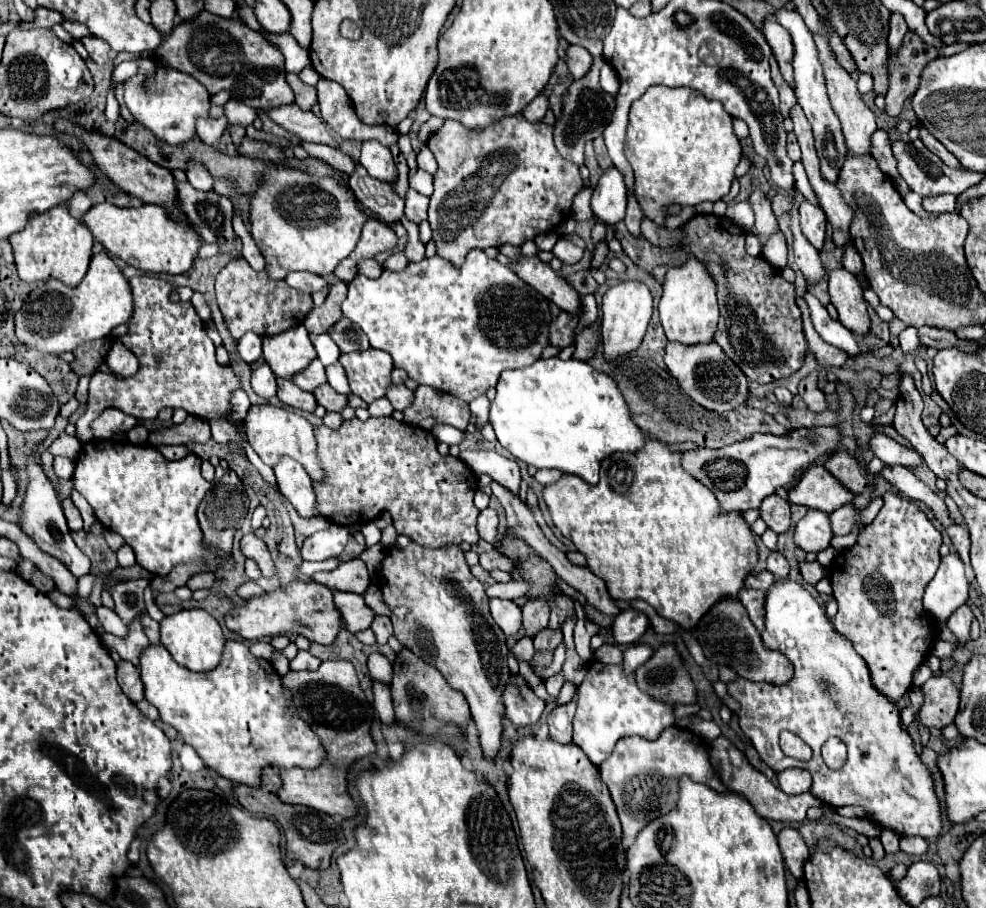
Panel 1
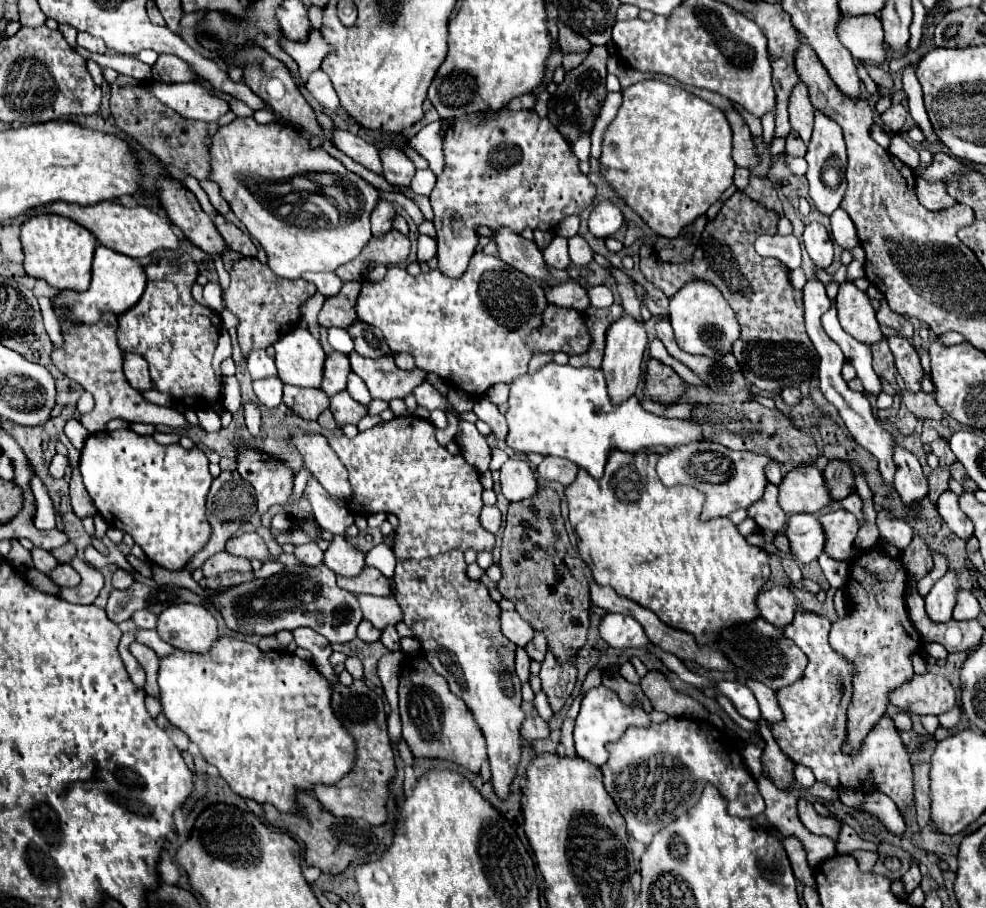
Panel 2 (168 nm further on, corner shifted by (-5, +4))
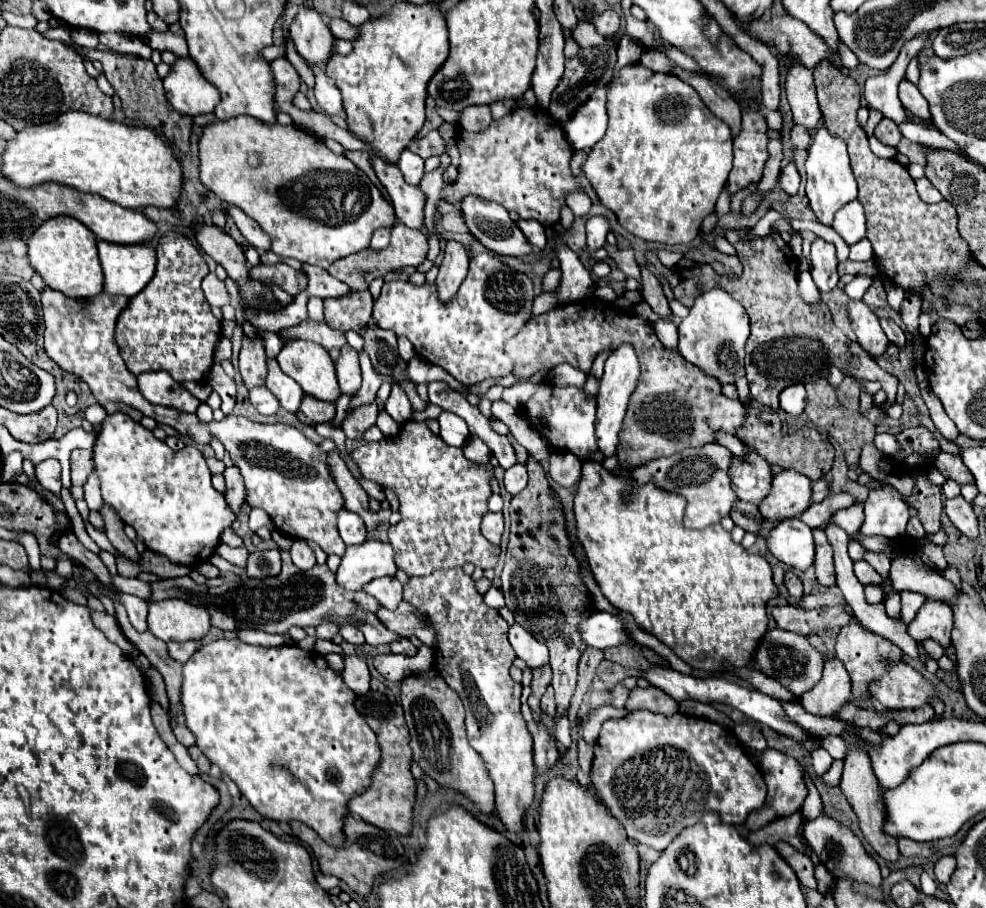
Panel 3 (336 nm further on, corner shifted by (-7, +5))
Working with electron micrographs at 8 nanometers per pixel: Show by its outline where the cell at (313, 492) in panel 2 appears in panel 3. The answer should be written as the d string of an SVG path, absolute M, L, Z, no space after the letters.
M345 508L337 510L337 528L343 538L343 542L349 544L361 544L367 540L367 528L359 514L353 514Z

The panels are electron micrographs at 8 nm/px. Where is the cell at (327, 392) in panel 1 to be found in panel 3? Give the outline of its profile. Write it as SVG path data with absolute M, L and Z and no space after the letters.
M375 402L369 406L357 406L357 408L349 410L341 424L347 438L363 438L363 432L375 424L377 412L379 412L379 408Z

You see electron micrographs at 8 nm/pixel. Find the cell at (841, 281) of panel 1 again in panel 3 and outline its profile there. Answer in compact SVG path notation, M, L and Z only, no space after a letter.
M849 300L847 314L861 348L867 350L871 356L881 356L887 350L889 340L881 330L881 324L875 312L863 300Z

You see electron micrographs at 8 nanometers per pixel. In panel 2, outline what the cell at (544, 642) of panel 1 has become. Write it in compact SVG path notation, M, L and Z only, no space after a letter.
M551 651L547 653L547 659L541 665L541 689L549 699L549 705L553 709L553 713L559 713L567 699L573 693L573 687L577 683L577 667L575 661L571 659L571 663L559 663Z

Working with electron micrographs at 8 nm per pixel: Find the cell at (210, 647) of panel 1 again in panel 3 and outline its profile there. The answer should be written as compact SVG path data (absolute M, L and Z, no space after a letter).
M163 600L149 604L147 622L149 630L163 642L199 642L211 628L209 614L183 600Z

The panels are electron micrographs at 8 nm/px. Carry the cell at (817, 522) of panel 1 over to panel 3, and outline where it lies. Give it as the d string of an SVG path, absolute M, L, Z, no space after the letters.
M801 518L783 520L767 536L767 546L775 558L795 570L807 570L813 564L813 534Z

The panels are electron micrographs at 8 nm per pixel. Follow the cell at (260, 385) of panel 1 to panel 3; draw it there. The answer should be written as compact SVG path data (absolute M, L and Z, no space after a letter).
M265 386L253 388L249 392L249 400L263 416L273 416L279 410L277 398L273 398L273 394L269 394L269 388L265 388Z

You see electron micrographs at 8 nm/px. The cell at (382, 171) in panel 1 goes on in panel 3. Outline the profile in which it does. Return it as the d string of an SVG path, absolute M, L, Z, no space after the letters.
M403 150L401 156L399 156L397 166L403 172L403 178L405 178L407 184L421 182L421 176L423 176L423 158L419 158L417 154L413 154L409 150Z

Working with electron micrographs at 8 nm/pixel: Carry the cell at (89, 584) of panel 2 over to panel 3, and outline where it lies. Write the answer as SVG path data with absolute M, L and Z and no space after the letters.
M113 576L113 586L119 590L119 592L127 592L127 594L133 594L133 596L139 596L139 598L147 598L149 594L149 586L147 582L141 582L137 578L121 578L121 576Z

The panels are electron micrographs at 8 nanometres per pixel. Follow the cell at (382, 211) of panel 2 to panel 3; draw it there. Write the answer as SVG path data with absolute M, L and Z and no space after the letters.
M377 228L371 240L371 248L373 250L383 250L389 246L389 238L391 238L391 228Z

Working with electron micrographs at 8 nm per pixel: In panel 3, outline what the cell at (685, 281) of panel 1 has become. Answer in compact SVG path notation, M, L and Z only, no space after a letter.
M713 288L695 298L689 316L679 324L679 354L701 368L705 374L717 378L721 384L733 384L745 376L743 356L745 342L749 338L749 318L745 308L737 304L725 290Z

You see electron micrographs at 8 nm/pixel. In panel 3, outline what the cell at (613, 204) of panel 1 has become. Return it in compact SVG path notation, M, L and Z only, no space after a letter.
M597 214L597 216L591 216L587 222L585 222L585 228L587 228L587 246L591 250L597 250L605 244L605 238L607 234L611 232L611 224L605 216Z

